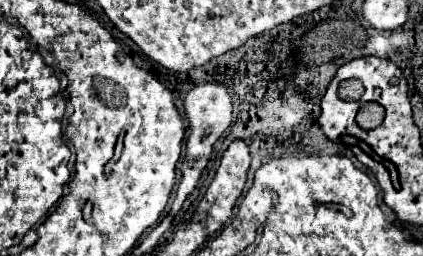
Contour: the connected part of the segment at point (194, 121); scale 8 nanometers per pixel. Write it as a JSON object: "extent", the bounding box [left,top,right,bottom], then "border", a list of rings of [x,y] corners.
{"extent":[170,84,232,214],"border":[[[198,84],[198,86],[194,86],[184,100],[184,108],[186,108],[188,124],[190,124],[190,136],[186,142],[186,156],[182,162],[182,180],[180,180],[178,194],[176,194],[176,200],[172,204],[170,214],[180,210],[182,202],[194,192],[194,188],[196,188],[196,184],[198,184],[198,180],[200,180],[200,176],[202,176],[202,172],[204,172],[204,168],[212,156],[214,144],[224,134],[224,130],[232,124],[232,100],[230,100],[228,90],[220,84]]]}

